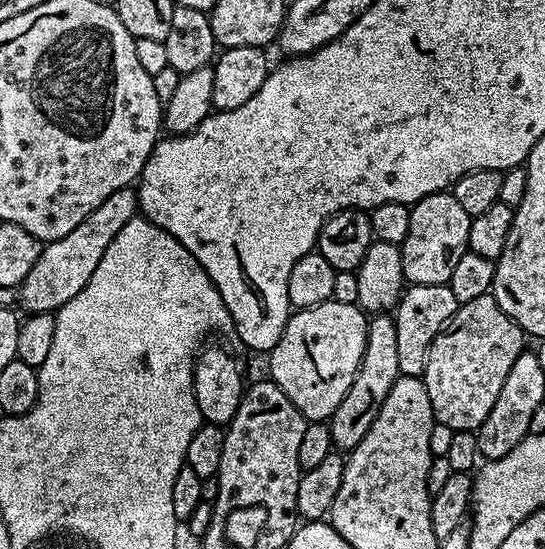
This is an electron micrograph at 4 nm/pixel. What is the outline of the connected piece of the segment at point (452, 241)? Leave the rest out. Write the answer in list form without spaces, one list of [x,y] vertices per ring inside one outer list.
[[[439,191],[430,197],[422,197],[411,204],[410,229],[406,241],[399,244],[404,278],[412,285],[438,285],[447,283],[454,265],[468,250],[472,216],[454,201],[448,191]]]

